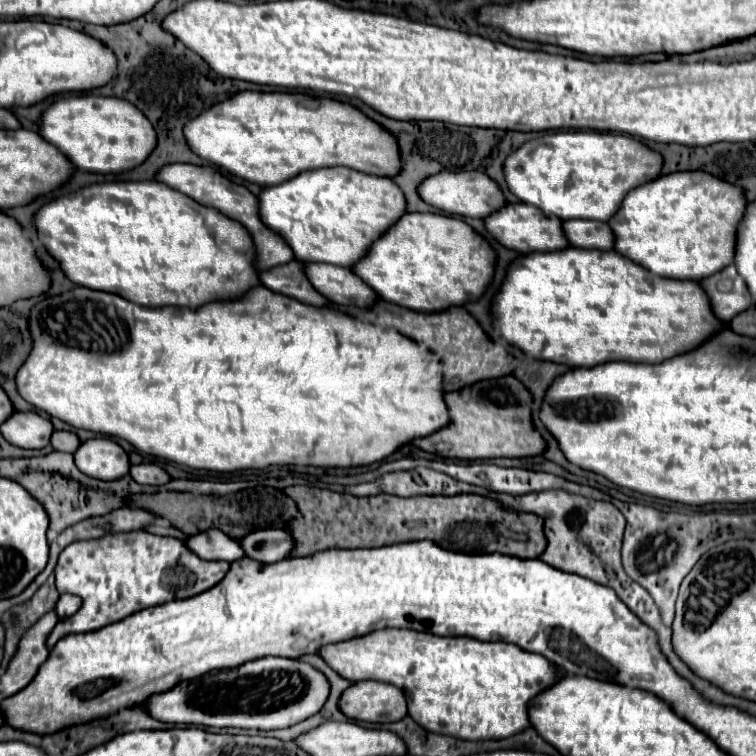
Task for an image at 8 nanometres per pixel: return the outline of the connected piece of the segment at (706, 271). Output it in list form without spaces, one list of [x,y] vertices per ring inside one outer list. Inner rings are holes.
[[[672,172],[660,176],[632,188],[624,196],[618,212],[608,220],[614,234],[614,250],[656,276],[698,282],[704,276],[712,276],[712,272],[732,264],[732,236],[736,236],[734,226],[736,220],[740,220],[740,212],[744,212],[744,204],[746,200],[740,188],[732,188],[732,184],[724,184],[706,172]]]

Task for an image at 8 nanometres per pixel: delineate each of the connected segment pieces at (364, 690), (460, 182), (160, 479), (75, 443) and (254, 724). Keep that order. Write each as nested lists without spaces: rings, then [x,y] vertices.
[[[376,680],[354,682],[340,696],[340,710],[352,720],[376,724],[398,722],[408,714],[402,690]]]
[[[442,170],[434,176],[428,176],[424,178],[420,184],[418,184],[418,196],[450,214],[450,216],[470,216],[470,218],[482,218],[482,216],[488,216],[488,212],[494,212],[496,208],[502,208],[506,202],[504,202],[504,196],[498,188],[496,182],[492,182],[488,176],[484,176],[482,172],[478,170],[472,170],[472,172],[448,172],[448,170]]]
[[[140,464],[140,466],[132,466],[130,468],[130,476],[138,482],[138,484],[152,484],[152,486],[160,486],[166,484],[170,480],[170,476],[156,464]]]
[[[54,432],[52,440],[50,440],[50,446],[58,452],[70,452],[72,454],[80,446],[80,440],[74,432]]]
[[[268,656],[246,662],[240,668],[216,670],[200,678],[180,682],[168,692],[150,696],[140,706],[152,718],[168,724],[276,730],[276,728],[288,728],[320,712],[328,696],[330,696],[330,682],[320,670],[316,670],[314,666],[302,660]]]

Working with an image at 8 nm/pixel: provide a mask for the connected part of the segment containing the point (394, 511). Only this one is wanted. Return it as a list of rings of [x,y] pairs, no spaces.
[[[308,486],[286,488],[286,494],[296,500],[300,510],[298,518],[288,526],[292,536],[302,542],[292,556],[312,556],[314,552],[330,548],[376,548],[426,538],[446,550],[462,554],[500,552],[516,558],[540,558],[546,550],[544,520],[540,516],[530,512],[512,512],[486,496],[456,494],[396,498],[390,494],[376,494],[356,498]]]

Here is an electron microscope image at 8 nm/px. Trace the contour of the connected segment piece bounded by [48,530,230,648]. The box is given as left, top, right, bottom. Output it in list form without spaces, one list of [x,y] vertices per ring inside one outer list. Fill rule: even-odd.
[[[120,532],[120,534],[112,534],[112,536],[104,536],[100,540],[82,540],[82,542],[72,542],[70,546],[66,546],[58,558],[56,564],[56,588],[60,594],[76,594],[78,598],[82,598],[82,606],[76,614],[72,614],[70,618],[62,620],[56,624],[56,628],[52,630],[52,634],[48,636],[48,646],[52,648],[62,636],[70,634],[70,632],[94,632],[100,630],[108,624],[114,624],[138,610],[150,608],[150,606],[158,606],[176,598],[190,598],[196,596],[212,586],[216,586],[226,572],[230,570],[228,562],[210,562],[210,560],[202,560],[200,556],[196,556],[182,540],[178,538],[164,538],[164,536],[156,536],[150,532]]]

